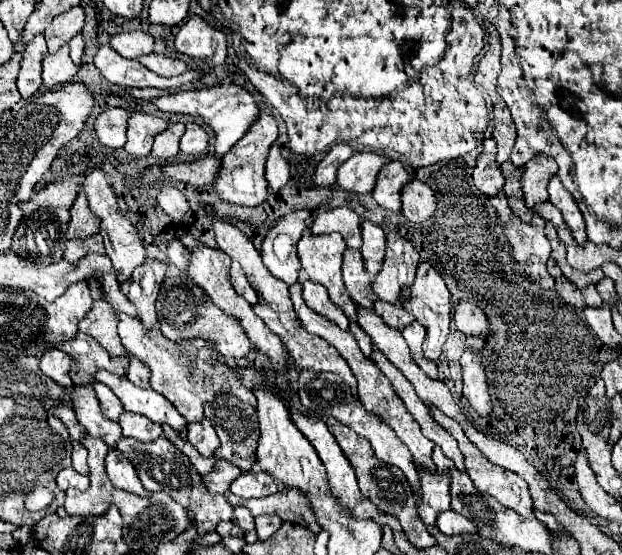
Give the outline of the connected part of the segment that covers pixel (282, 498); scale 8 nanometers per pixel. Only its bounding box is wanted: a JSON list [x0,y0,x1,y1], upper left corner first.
[226,490,320,532]

